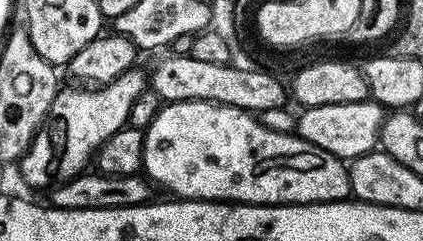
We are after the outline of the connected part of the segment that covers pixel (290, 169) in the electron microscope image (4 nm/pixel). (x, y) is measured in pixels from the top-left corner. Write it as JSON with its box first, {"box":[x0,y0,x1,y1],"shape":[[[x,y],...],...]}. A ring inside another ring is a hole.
{"box":[142,100,351,206],"shape":[[[192,100],[191,102],[168,102],[158,111],[152,124],[144,131],[144,156],[142,157],[142,170],[145,177],[155,187],[163,186],[167,195],[178,200],[197,200],[200,202],[232,202],[235,204],[249,204],[251,206],[289,206],[291,204],[305,204],[308,202],[340,202],[351,197],[350,172],[347,163],[336,157],[332,152],[320,148],[311,142],[305,142],[297,133],[281,134],[272,132],[251,111],[241,110],[235,106],[225,106],[219,102],[205,102]]]}

